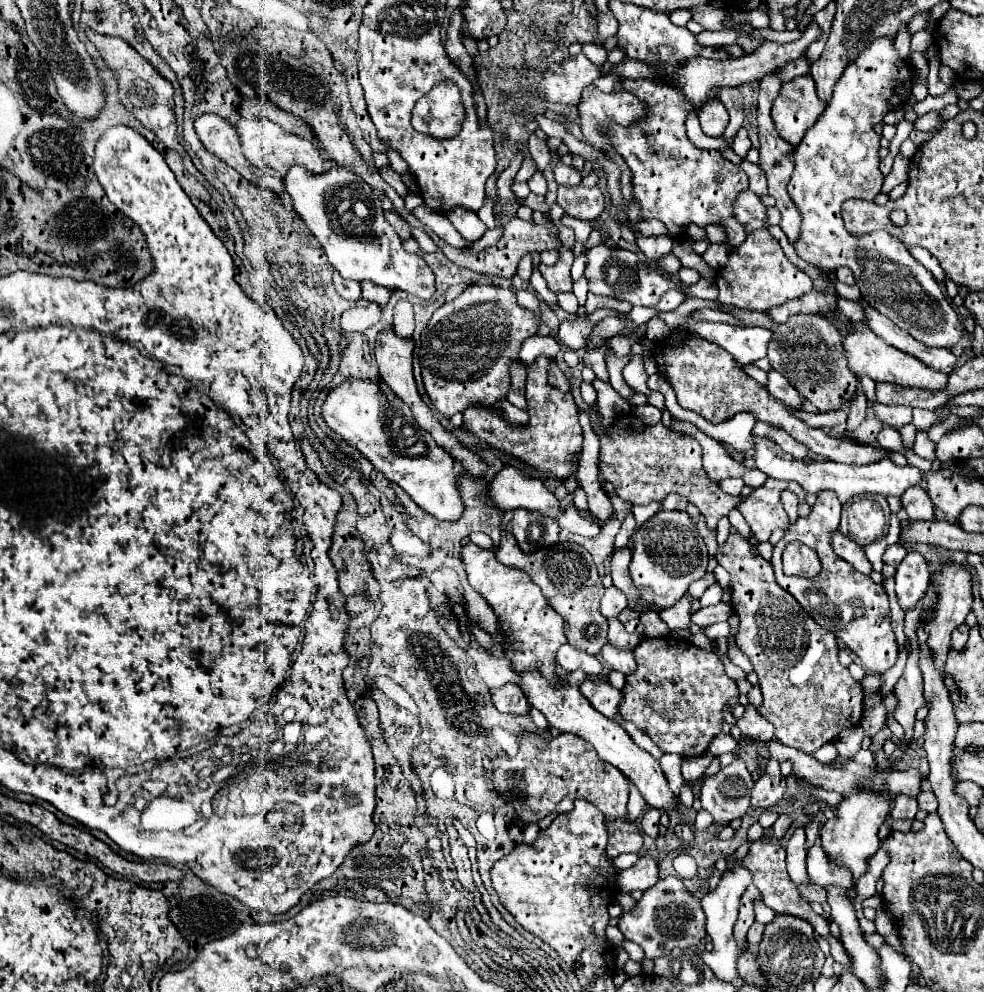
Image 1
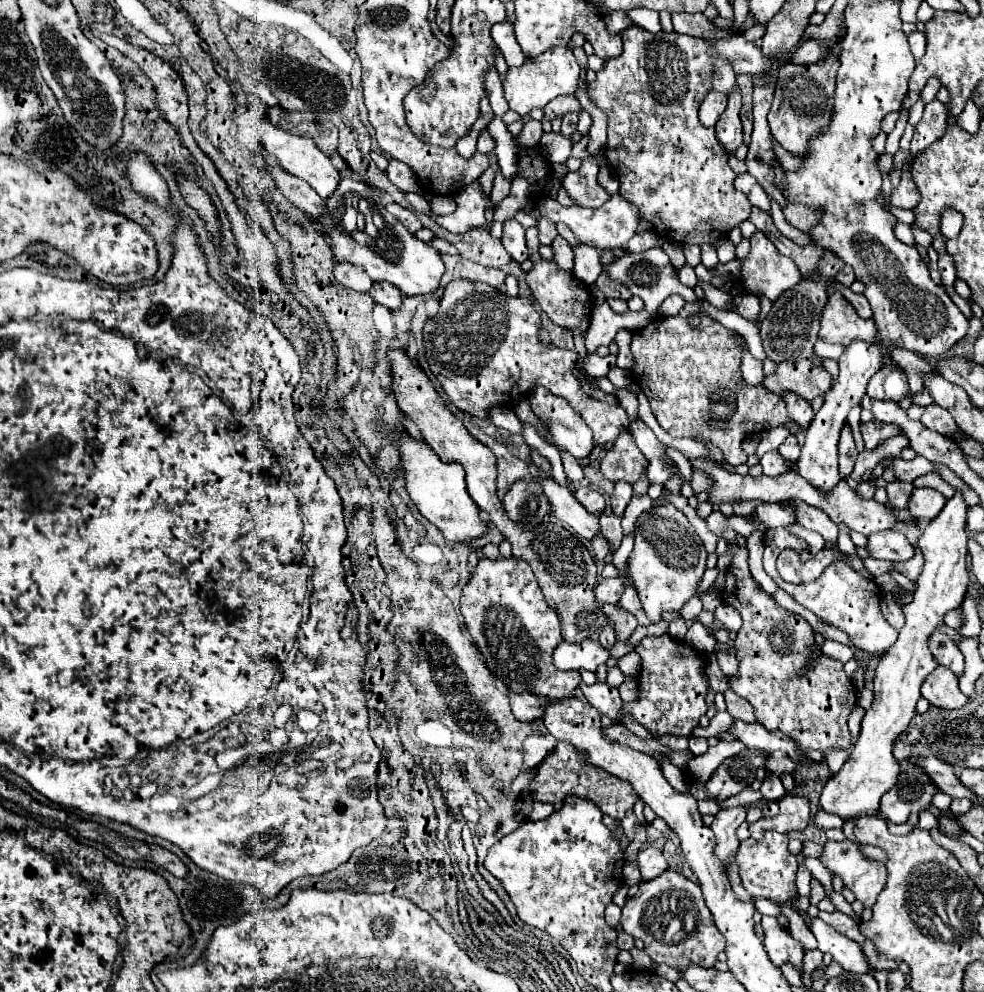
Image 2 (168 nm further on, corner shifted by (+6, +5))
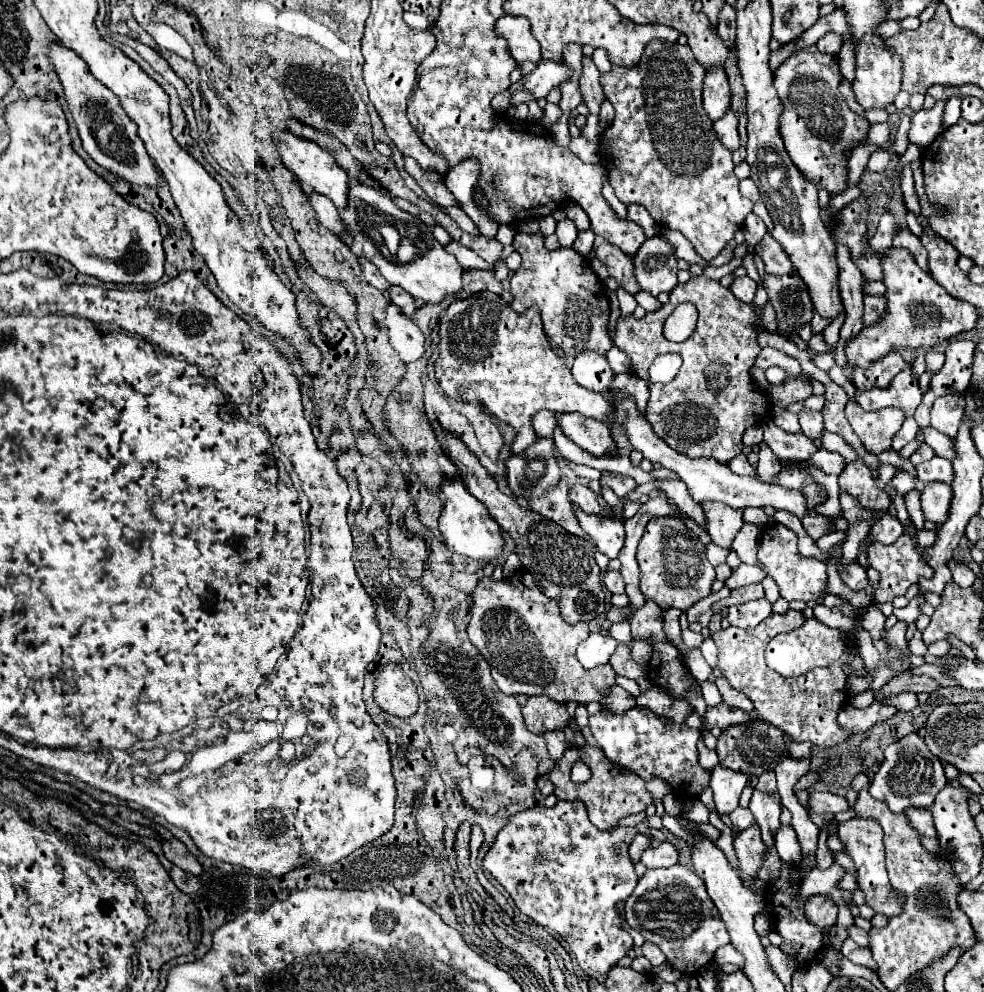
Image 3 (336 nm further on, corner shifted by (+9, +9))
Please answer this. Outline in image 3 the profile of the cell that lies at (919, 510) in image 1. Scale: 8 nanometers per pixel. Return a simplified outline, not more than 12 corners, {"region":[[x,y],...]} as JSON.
{"region":[[943,482],[923,486],[925,520],[943,524],[951,506],[951,486]]}

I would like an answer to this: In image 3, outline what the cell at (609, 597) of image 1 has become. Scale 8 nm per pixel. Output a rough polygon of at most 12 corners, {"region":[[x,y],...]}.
{"region":[[609,570],[605,586],[613,594],[625,592],[621,572]]}

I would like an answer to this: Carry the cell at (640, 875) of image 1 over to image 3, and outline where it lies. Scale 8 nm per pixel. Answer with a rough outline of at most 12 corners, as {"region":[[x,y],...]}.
{"region":[[661,842],[643,852],[647,868],[669,868],[677,864],[677,848]]}

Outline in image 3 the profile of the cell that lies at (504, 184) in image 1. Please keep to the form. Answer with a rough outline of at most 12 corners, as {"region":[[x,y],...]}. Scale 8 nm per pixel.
{"region":[[583,58],[579,90],[591,114],[599,114],[605,100],[599,70]]}

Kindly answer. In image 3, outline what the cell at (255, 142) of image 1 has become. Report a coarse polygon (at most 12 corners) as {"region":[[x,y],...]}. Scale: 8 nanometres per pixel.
{"region":[[291,132],[275,136],[303,186],[347,208],[349,176],[335,158]]}

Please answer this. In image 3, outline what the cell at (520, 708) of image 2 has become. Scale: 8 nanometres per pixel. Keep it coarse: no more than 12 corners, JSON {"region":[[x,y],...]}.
{"region":[[529,696],[523,718],[533,734],[573,724],[567,708],[549,696]]}

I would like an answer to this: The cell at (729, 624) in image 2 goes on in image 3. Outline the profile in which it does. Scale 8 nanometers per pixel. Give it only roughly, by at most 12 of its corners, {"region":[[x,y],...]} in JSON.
{"region":[[767,598],[729,606],[729,624],[755,628],[771,614]]}

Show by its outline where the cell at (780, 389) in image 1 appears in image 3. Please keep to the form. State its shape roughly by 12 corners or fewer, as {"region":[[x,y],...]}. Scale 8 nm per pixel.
{"region":[[801,412],[799,424],[811,440],[821,440],[821,412]]}

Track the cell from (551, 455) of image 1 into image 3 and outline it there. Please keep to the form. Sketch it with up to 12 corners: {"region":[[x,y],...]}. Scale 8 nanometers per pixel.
{"region":[[557,414],[577,446],[593,456],[617,448],[611,430],[583,414]]}

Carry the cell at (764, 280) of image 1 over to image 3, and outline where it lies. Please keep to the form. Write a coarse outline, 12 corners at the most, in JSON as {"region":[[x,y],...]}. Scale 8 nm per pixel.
{"region":[[771,234],[755,246],[767,274],[783,276],[793,270]]}

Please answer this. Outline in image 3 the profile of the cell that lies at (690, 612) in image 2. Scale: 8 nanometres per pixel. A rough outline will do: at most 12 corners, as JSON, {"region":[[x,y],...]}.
{"region":[[731,591],[701,598],[687,610],[689,622],[707,627],[713,616],[713,604],[727,598]]}

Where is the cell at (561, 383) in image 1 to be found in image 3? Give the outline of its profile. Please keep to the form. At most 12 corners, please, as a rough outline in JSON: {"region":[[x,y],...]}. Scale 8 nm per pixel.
{"region":[[497,294],[439,320],[435,376],[537,440],[539,410],[611,422],[543,332]]}

